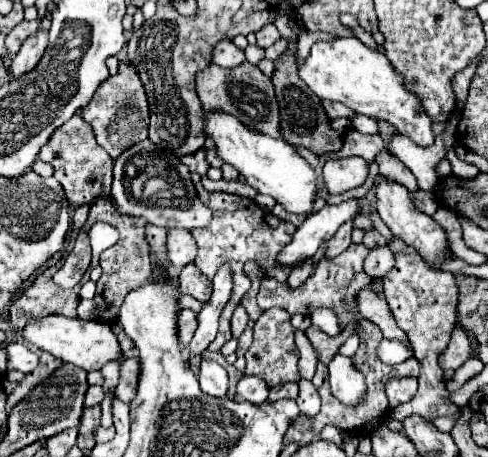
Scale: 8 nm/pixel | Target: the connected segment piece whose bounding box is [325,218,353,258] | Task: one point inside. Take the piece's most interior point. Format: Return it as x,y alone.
341,239

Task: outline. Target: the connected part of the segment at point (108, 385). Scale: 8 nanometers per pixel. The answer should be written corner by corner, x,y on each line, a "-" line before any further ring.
109,362
103,368
101,373
104,377
104,394
106,395
111,389
115,389
120,379
120,366
117,362

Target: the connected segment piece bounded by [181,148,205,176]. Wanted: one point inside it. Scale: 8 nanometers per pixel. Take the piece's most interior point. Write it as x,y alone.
194,162

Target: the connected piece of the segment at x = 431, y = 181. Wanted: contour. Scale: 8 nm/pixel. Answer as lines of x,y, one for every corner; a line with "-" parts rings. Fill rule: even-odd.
453,114
445,124
445,132
435,136
433,146
427,148
417,146
409,136
403,134
391,136
387,150
411,170
421,190
433,193
435,184
438,184
435,168
441,160
447,158
447,150
451,148
451,144
455,144
457,122
459,122
459,114

